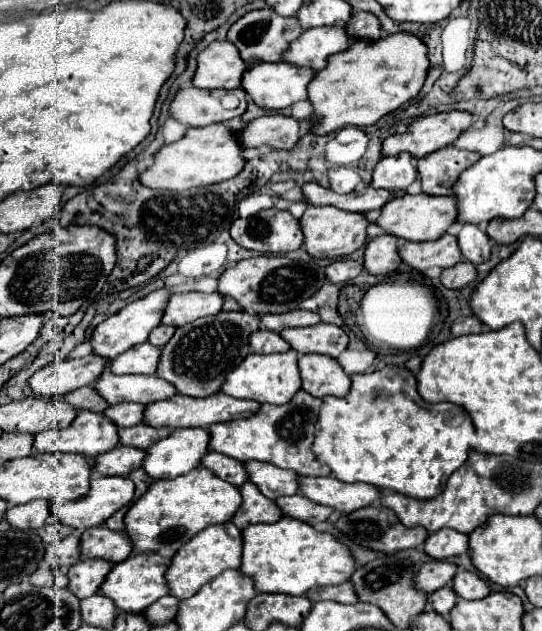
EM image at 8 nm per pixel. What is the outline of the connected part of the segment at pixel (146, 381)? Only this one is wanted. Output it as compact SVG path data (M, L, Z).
M107 364L99 380L95 382L95 392L103 396L111 406L119 402L139 402L139 404L151 404L157 400L171 398L175 394L175 386L169 382L163 382L157 374L149 376L117 376L110 370Z

